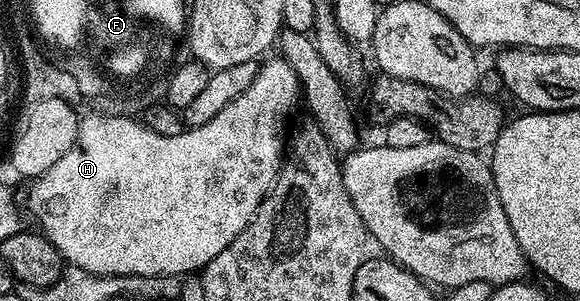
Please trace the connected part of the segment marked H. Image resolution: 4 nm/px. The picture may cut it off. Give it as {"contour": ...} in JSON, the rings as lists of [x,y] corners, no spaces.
{"contour":[[[281,55],[274,56],[268,56],[262,62],[264,65],[260,64],[256,68],[253,83],[249,83],[249,87],[245,87],[245,91],[241,91],[241,95],[237,95],[237,99],[233,103],[229,103],[229,107],[225,107],[225,111],[217,111],[217,115],[213,115],[213,119],[209,119],[209,123],[184,128],[183,132],[177,135],[169,135],[168,137],[157,135],[157,131],[153,131],[141,123],[98,120],[94,115],[84,116],[79,122],[77,139],[73,143],[73,147],[69,147],[69,151],[65,151],[65,155],[61,155],[61,159],[57,163],[53,163],[53,167],[49,167],[49,171],[45,171],[28,184],[31,186],[27,189],[25,209],[26,212],[27,209],[31,212],[32,219],[39,224],[36,225],[38,232],[47,237],[49,243],[53,243],[53,247],[57,247],[57,251],[63,256],[63,260],[68,266],[96,273],[99,277],[162,277],[172,275],[171,273],[191,275],[196,271],[202,271],[213,258],[221,255],[221,251],[225,251],[225,247],[229,247],[229,243],[233,243],[233,239],[237,239],[237,235],[241,235],[241,231],[251,221],[257,207],[270,191],[275,177],[279,174],[279,167],[283,163],[285,156],[283,120],[290,115],[291,108],[298,101],[300,104],[301,86],[299,76],[295,74],[290,63]]]}

